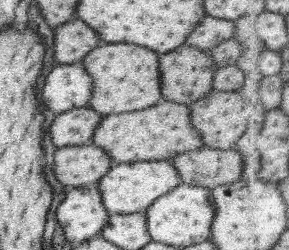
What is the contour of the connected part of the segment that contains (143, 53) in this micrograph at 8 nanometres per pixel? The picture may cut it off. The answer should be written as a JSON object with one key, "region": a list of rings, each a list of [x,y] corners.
{"region":[[[103,45],[89,51],[83,59],[86,72],[91,76],[93,89],[87,107],[105,115],[129,113],[147,109],[163,100],[159,53],[139,45]]]}

